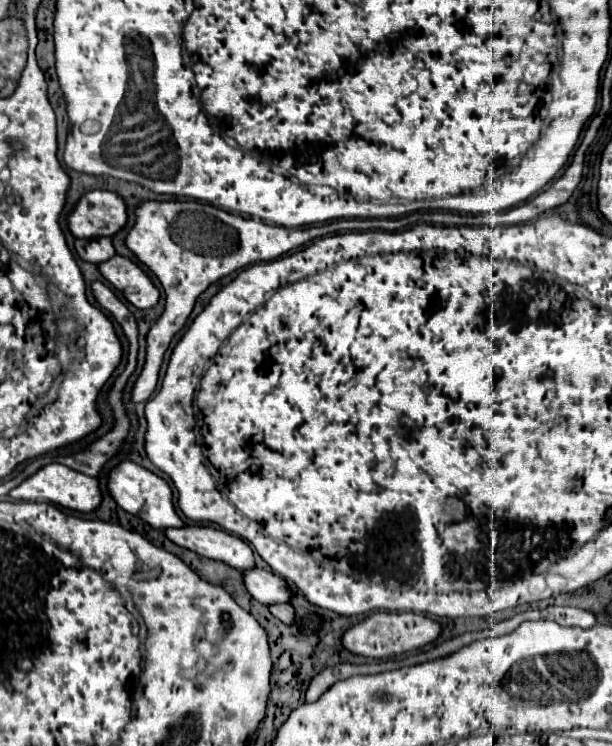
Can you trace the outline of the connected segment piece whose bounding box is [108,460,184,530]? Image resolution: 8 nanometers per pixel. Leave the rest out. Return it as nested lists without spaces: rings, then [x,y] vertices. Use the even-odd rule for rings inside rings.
[[[126,460],[122,462],[116,470],[110,472],[110,482],[108,482],[110,494],[114,496],[116,504],[122,506],[126,512],[140,516],[142,520],[146,520],[152,528],[156,530],[166,530],[166,528],[182,528],[184,522],[182,518],[176,514],[174,504],[172,504],[172,490],[168,486],[166,480],[162,480],[160,476],[156,476],[154,472]]]

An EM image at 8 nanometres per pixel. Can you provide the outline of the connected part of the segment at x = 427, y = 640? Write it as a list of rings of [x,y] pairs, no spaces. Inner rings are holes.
[[[376,612],[350,628],[344,634],[344,648],[366,656],[366,658],[388,658],[396,656],[402,652],[410,652],[416,648],[422,648],[426,644],[432,644],[440,636],[442,628],[436,620],[424,616],[424,614],[414,614],[414,612]]]

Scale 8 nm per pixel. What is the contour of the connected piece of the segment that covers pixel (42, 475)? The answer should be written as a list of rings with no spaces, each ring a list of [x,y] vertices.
[[[48,464],[48,466],[40,468],[34,476],[24,480],[20,486],[10,490],[10,498],[14,498],[14,500],[32,500],[32,502],[34,500],[46,500],[46,502],[58,504],[62,508],[88,514],[88,512],[92,512],[100,506],[102,492],[100,492],[100,486],[98,486],[96,478],[88,478],[86,474],[80,474],[80,472],[76,472],[68,466],[62,466],[62,464]]]

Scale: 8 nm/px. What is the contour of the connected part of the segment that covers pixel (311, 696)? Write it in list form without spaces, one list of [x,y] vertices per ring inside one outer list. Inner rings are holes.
[[[326,668],[316,678],[312,678],[308,692],[306,692],[306,702],[316,702],[328,688],[330,686],[328,686],[328,668]]]

